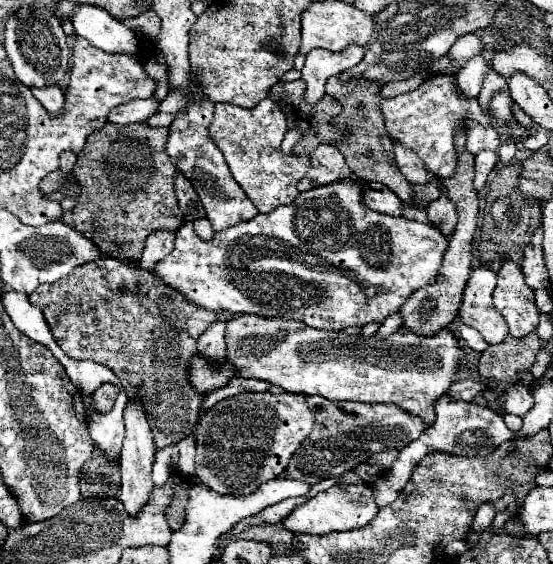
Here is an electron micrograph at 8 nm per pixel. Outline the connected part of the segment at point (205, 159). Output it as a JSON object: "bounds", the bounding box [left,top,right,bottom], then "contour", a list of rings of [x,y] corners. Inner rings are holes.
{"bounds":[165,100,259,232],"contour":[[[209,100],[191,104],[183,114],[179,114],[173,124],[169,126],[169,138],[165,144],[165,150],[171,158],[171,162],[177,166],[177,170],[181,174],[185,174],[191,184],[195,186],[205,210],[207,210],[207,218],[213,224],[215,232],[221,232],[225,228],[231,228],[239,222],[247,222],[251,218],[255,218],[259,214],[257,206],[253,206],[253,202],[249,202],[249,198],[245,198],[245,192],[241,190],[241,186],[237,186],[237,182],[233,182],[233,176],[229,174],[229,166],[221,154],[221,150],[217,148],[217,144],[211,140],[207,128],[211,124],[213,118],[213,108],[215,104],[211,104]]]}

